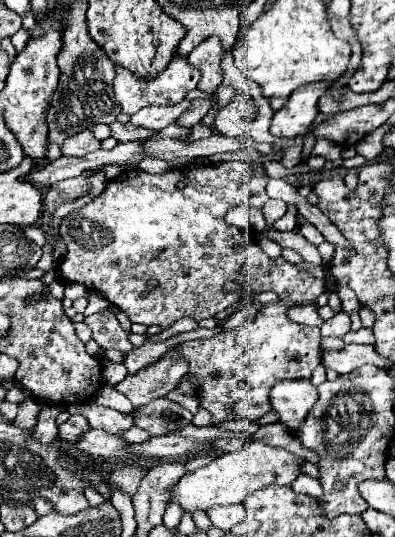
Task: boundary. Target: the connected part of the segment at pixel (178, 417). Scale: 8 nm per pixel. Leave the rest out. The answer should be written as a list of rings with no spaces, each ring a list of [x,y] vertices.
[[[156,398],[150,404],[132,410],[128,416],[134,420],[134,426],[144,428],[152,436],[168,434],[192,422],[192,414],[168,398]]]

